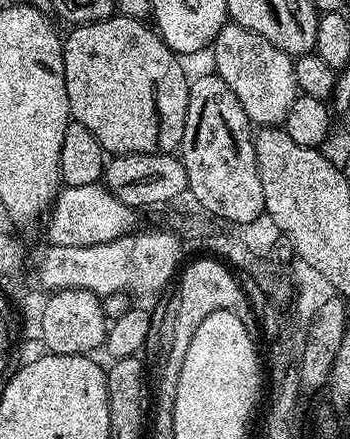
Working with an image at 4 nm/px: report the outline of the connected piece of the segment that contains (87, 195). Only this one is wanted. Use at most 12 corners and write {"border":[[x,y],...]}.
{"border":[[101,183],[62,186],[47,212],[54,247],[116,239],[138,212]]}

